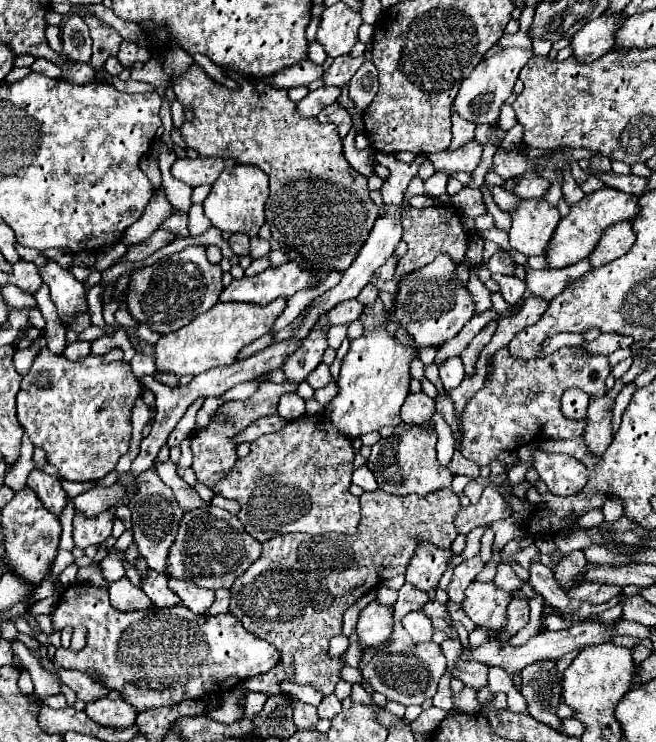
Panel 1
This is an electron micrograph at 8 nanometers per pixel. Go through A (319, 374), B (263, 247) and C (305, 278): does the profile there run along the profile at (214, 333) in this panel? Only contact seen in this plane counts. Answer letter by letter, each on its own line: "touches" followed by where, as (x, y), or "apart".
A: apart
B: apart
C: touches (253, 303)

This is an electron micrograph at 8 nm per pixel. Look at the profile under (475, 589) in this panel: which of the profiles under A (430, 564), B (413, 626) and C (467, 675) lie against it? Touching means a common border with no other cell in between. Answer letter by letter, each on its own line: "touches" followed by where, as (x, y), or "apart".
A: apart
B: apart
C: apart

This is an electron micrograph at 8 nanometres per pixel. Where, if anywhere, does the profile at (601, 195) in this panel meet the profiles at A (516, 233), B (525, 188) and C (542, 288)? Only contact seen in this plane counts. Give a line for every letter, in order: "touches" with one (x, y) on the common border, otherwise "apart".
A: touches (552, 236)
B: apart
C: touches (567, 266)

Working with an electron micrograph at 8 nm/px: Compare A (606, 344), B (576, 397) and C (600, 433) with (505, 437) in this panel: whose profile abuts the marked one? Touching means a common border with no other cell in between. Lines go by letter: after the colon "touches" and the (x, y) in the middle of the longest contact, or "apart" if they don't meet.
A: touches (592, 353)
B: touches (560, 402)
C: touches (585, 427)

